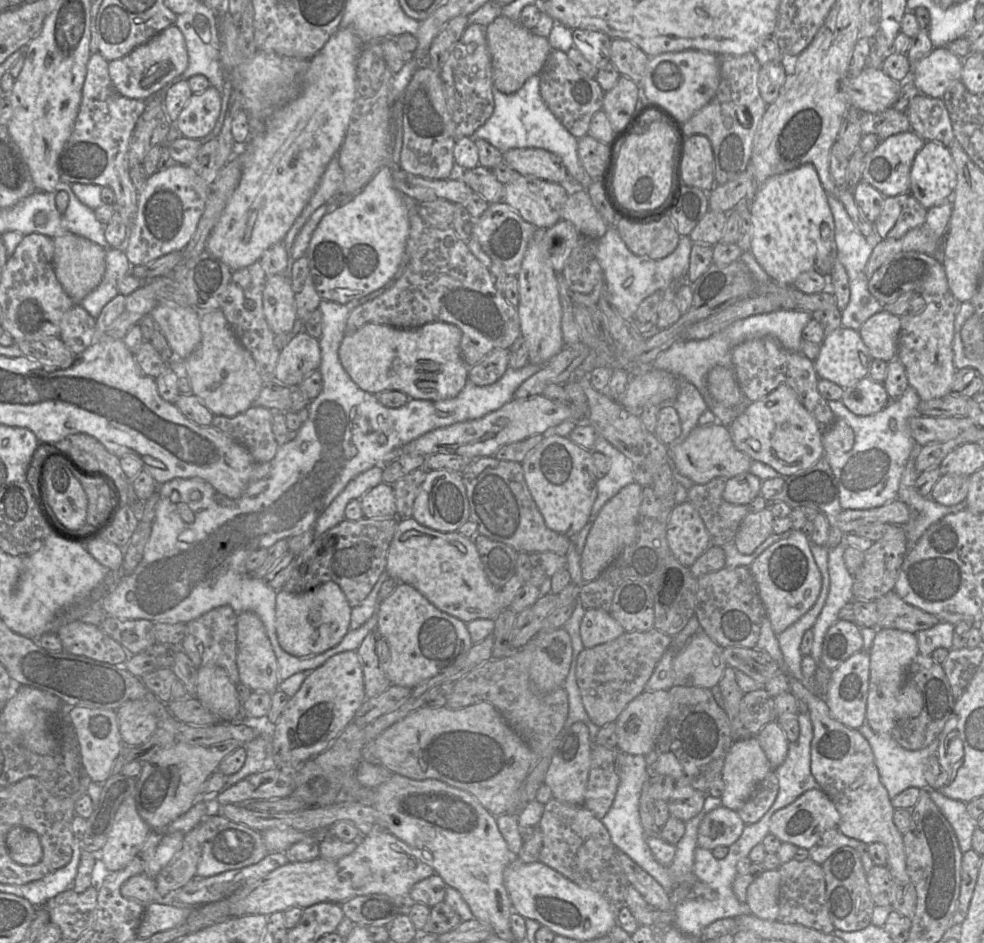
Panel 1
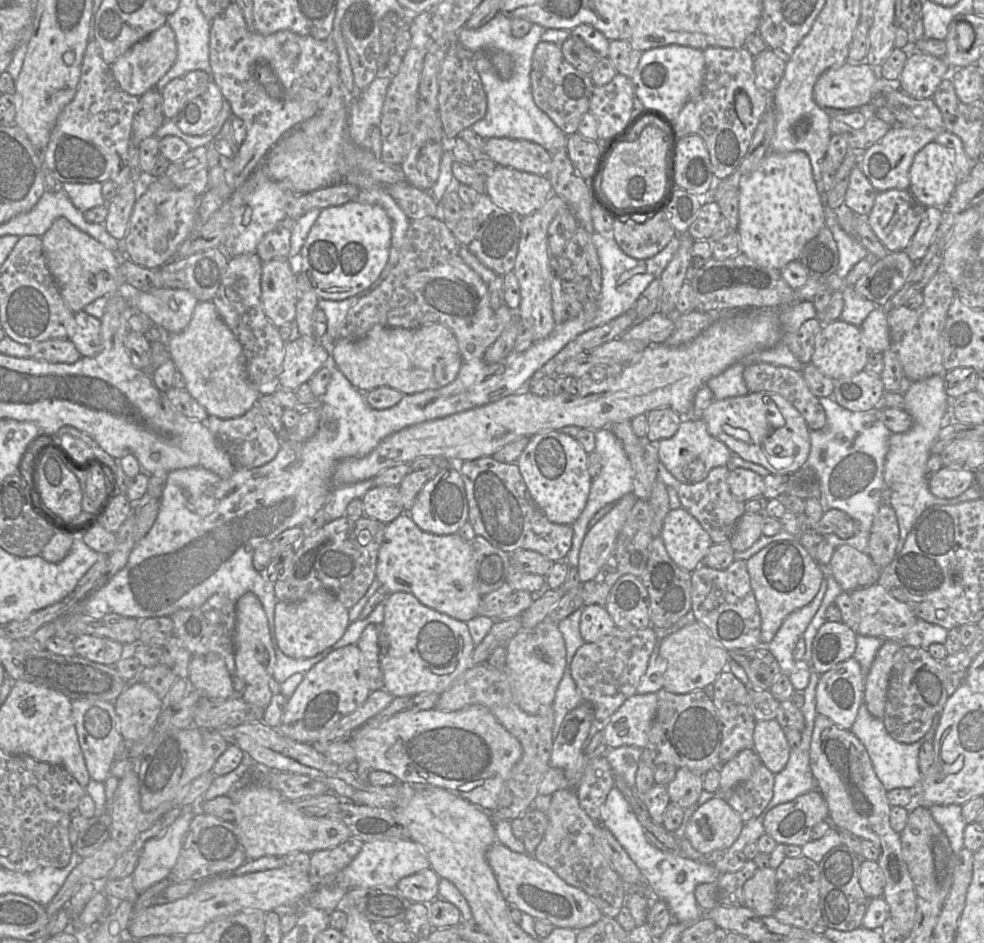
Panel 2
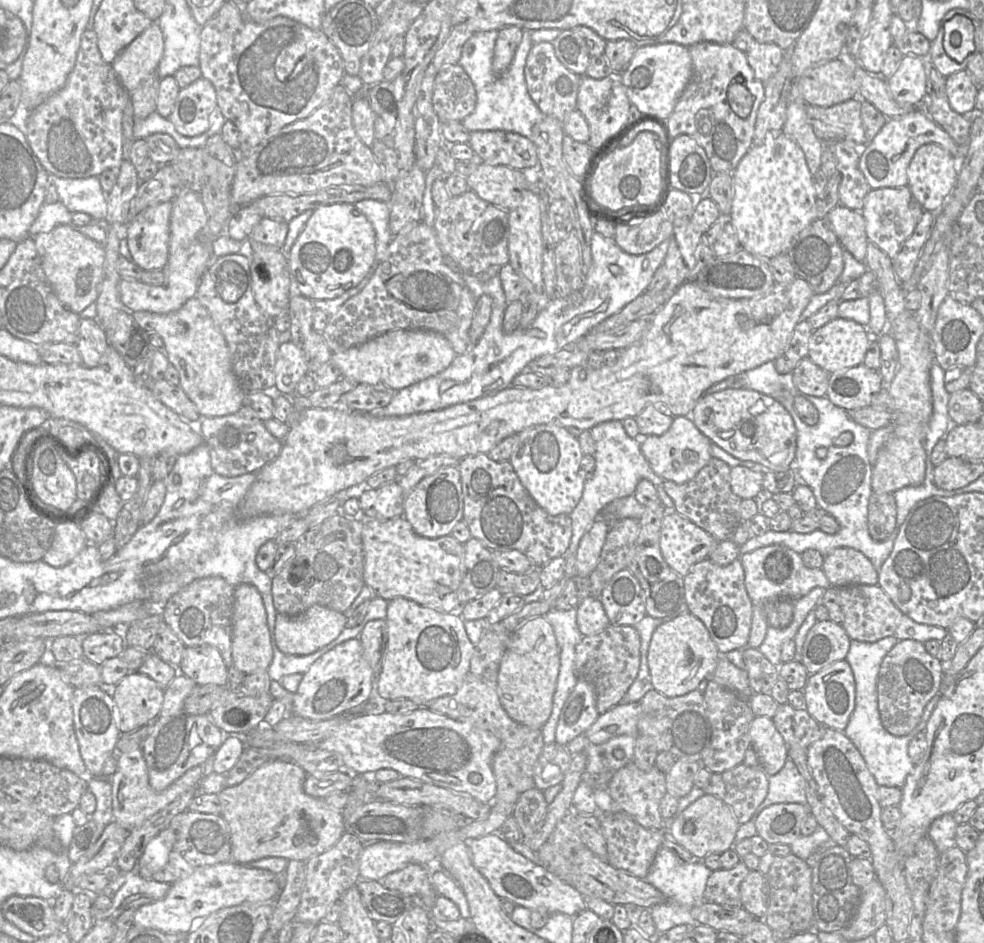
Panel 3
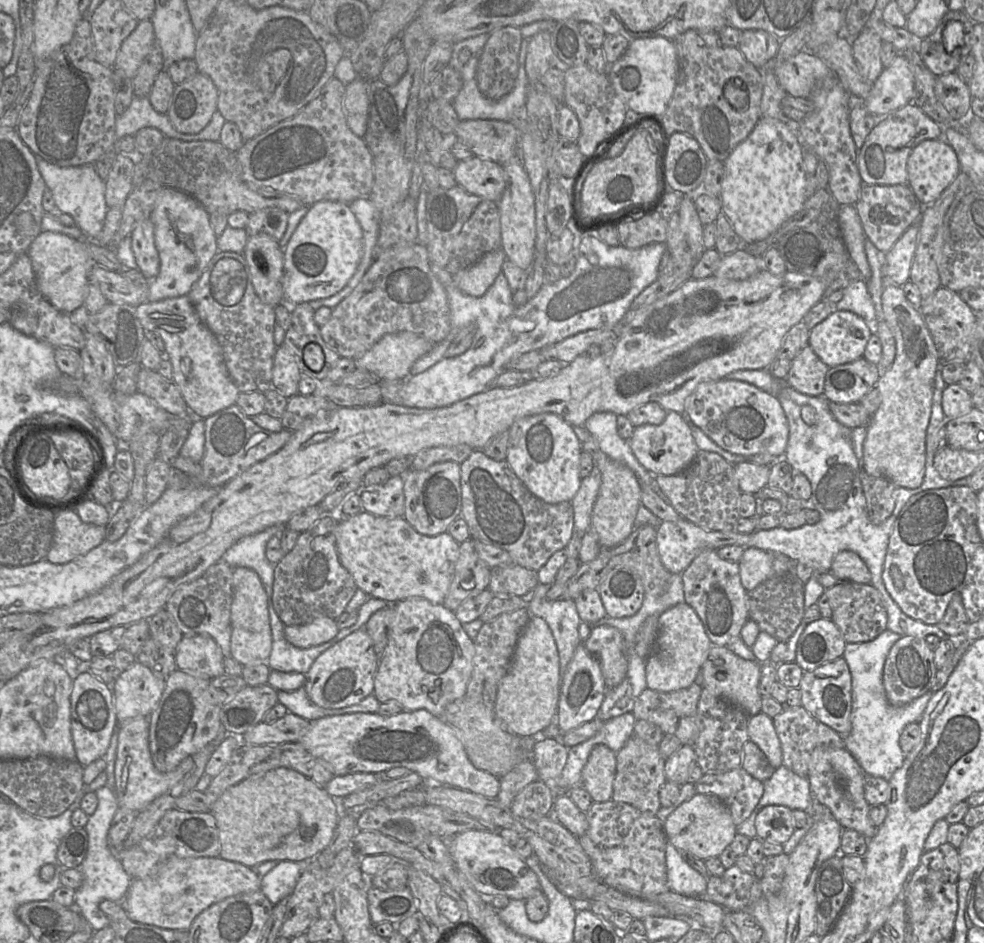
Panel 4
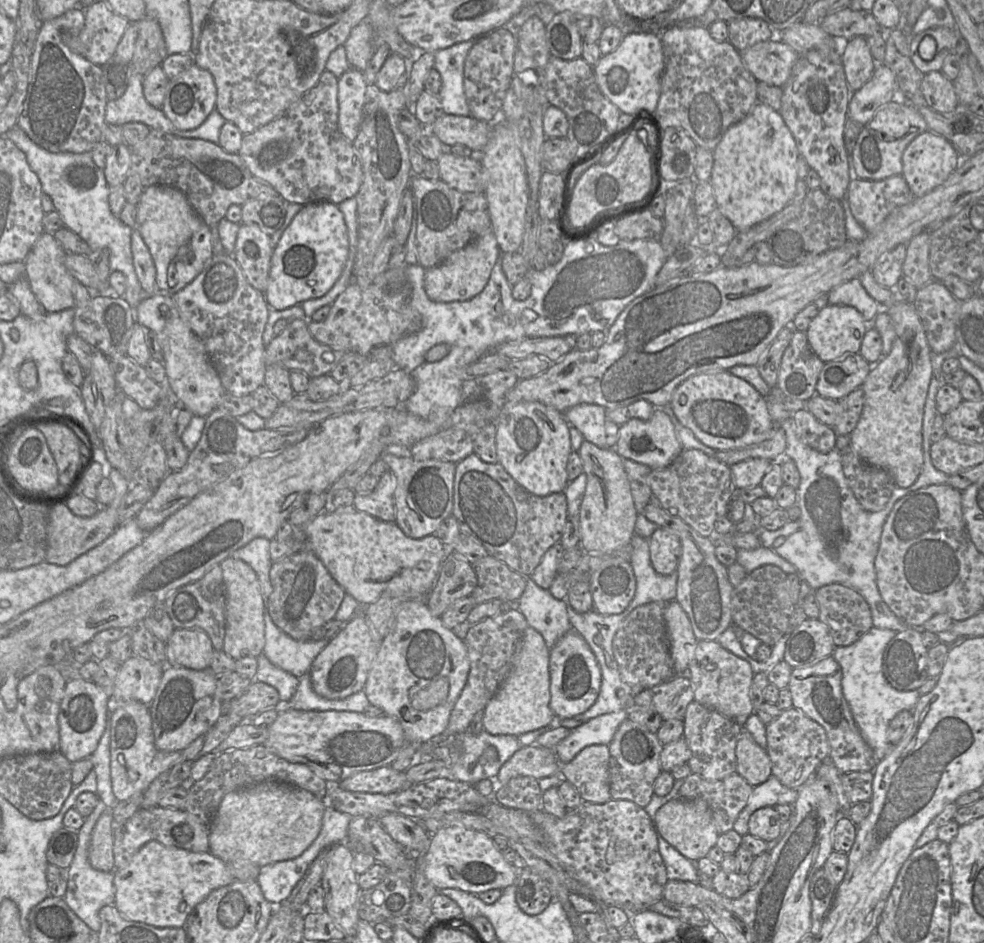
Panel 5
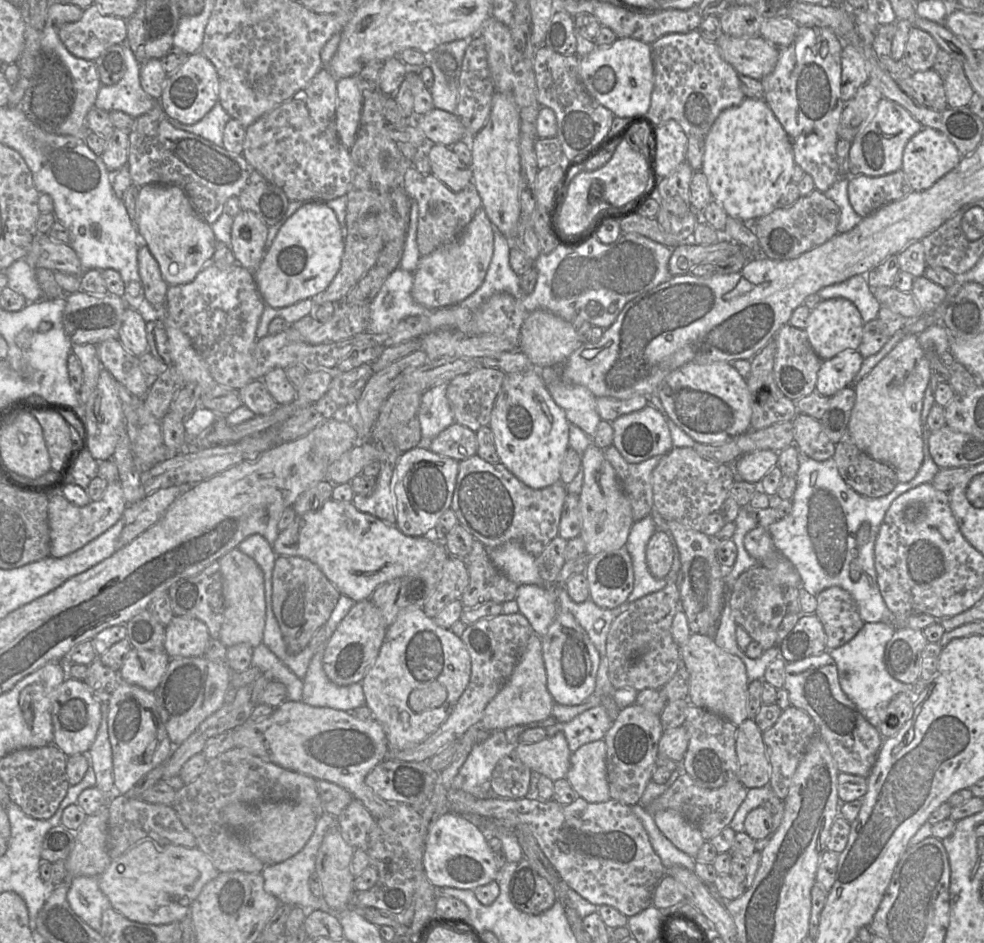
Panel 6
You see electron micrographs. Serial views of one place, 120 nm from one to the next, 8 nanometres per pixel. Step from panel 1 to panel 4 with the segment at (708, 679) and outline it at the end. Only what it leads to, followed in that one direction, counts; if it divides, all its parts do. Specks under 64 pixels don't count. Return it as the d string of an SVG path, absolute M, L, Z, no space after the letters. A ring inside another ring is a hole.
M677 604L664 611L658 616L654 648L646 660L647 688L669 692L689 687L701 671L711 646L701 619L688 604Z

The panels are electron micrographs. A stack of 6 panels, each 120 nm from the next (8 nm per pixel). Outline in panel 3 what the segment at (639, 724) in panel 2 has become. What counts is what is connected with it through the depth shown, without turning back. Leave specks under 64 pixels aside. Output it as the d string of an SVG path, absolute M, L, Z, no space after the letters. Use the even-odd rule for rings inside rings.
M639 702L619 703L599 715L584 733L591 744L602 744L615 736L638 736Z

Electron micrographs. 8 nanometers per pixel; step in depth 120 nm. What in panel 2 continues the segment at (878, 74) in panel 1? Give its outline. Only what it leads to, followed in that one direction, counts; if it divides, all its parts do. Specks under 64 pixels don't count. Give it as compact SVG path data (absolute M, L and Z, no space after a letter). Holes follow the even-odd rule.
M845 62L833 67L820 75L813 88L813 98L822 108L851 109L870 103L884 90L899 90L897 82L889 82L877 74L877 69L869 65Z

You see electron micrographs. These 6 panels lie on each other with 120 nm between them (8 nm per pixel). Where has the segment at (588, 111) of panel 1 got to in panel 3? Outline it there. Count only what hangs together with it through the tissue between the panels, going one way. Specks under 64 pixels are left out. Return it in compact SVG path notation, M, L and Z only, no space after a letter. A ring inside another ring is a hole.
M542 41L532 45L526 59L525 79L531 98L544 115L553 116L563 122L570 112L576 110L581 78L557 58L551 42Z

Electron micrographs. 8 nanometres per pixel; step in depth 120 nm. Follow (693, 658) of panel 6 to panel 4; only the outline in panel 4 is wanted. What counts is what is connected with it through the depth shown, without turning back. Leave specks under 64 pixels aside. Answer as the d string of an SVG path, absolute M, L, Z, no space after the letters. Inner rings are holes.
M712 645L701 667L701 674L703 689L743 709L750 716L761 712L763 697L759 693L760 665L758 662L743 659L726 646Z

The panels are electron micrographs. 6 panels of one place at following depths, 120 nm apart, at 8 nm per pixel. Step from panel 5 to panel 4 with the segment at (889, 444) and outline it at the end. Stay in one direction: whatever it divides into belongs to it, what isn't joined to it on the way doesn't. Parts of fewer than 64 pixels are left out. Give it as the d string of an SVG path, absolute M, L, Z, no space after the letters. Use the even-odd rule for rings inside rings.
M887 275L883 276L881 303L883 320L886 321L895 339L896 356L892 366L882 371L875 385L881 395L881 404L871 415L867 424L867 434L863 443L862 469L871 476L888 478L896 487L914 489L922 484L925 475L926 431L931 416L934 378L939 358L930 331L919 309L907 300L902 286L895 284Z

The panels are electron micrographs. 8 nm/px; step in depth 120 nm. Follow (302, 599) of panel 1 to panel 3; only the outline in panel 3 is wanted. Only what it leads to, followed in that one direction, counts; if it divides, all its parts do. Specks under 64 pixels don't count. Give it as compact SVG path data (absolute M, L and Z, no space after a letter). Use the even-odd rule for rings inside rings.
M314 605L304 613L289 617L277 613L275 642L287 655L310 655L334 641L346 627L346 616Z

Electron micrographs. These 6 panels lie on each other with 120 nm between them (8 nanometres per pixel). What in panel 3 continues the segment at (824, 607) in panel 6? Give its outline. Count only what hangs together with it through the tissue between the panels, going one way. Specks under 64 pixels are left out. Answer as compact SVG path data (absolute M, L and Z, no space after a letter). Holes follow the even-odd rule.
M878 584L843 586L837 589L844 614L841 626L851 640L876 642L895 635L903 613Z

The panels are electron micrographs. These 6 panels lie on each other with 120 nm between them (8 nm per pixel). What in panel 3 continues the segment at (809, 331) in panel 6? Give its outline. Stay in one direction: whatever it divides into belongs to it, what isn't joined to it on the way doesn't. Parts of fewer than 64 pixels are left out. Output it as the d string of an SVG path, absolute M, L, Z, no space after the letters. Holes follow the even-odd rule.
M836 317L813 331L808 357L830 374L857 366L863 363L871 336L861 324Z

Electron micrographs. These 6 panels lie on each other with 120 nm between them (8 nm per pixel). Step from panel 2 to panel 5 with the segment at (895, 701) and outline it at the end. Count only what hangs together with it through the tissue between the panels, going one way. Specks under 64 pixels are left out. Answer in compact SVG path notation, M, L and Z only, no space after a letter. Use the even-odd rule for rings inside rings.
M921 628L897 632L883 656L883 673L897 690L918 690L928 679L928 648Z

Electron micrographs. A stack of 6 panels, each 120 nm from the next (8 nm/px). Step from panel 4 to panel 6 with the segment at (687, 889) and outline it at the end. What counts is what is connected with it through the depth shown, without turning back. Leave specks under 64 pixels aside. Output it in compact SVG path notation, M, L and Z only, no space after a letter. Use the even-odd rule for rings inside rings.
M640 804L630 806L635 816L646 830L650 843L660 857L663 866L669 869L673 866L682 866L694 871L695 859L676 848L657 827L653 815Z

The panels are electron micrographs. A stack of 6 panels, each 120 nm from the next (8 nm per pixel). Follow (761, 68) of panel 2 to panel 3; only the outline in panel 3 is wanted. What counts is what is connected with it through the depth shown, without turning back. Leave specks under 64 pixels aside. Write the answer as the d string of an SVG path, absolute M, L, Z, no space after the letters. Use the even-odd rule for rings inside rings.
M755 41L746 51L746 56L756 78L767 82L777 72L784 53L776 44Z

